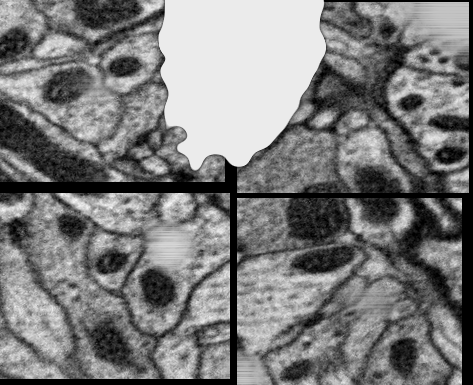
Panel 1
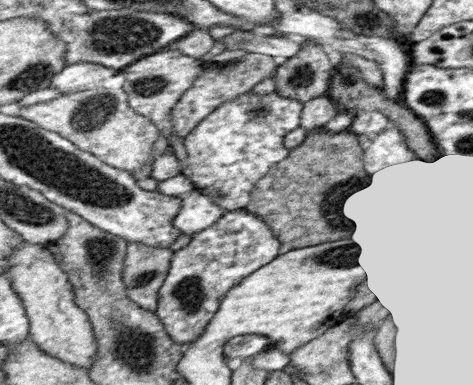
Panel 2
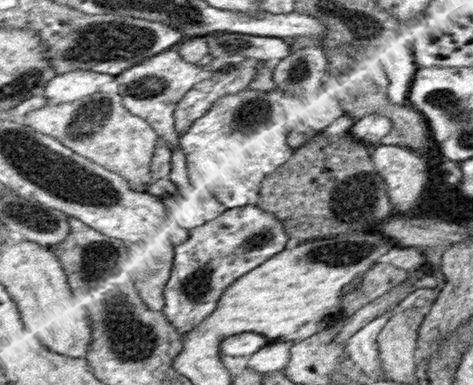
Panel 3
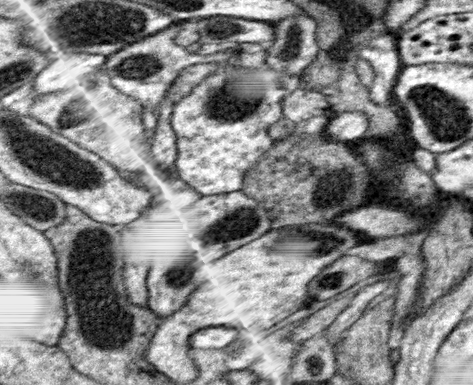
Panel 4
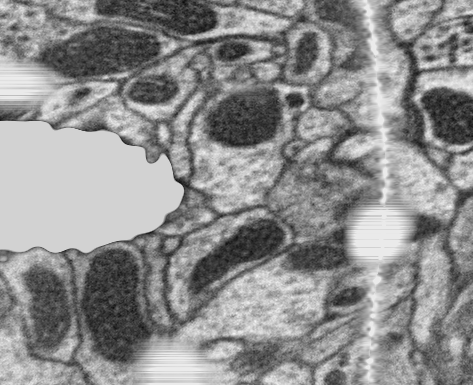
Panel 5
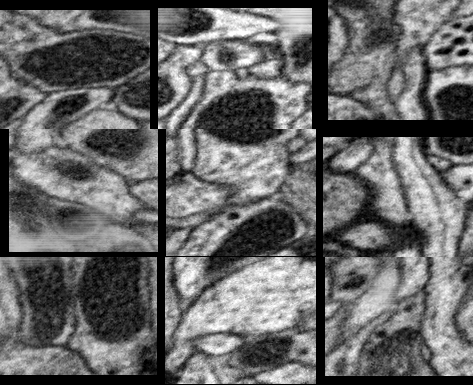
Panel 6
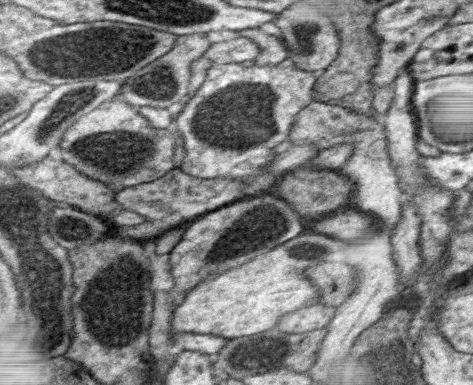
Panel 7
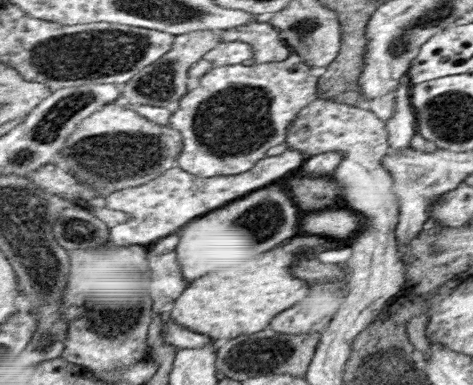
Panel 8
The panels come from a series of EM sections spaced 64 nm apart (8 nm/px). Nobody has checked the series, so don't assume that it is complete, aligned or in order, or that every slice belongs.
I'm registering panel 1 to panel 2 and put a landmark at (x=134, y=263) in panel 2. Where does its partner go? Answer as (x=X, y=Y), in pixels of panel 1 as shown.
(x=105, y=246)

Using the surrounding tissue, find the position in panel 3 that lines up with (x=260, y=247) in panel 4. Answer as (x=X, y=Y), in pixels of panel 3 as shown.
(x=284, y=258)

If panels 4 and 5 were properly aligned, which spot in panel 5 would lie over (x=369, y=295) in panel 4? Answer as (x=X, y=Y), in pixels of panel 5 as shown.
(x=387, y=301)

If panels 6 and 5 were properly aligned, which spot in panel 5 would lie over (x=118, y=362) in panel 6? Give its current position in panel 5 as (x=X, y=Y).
(x=119, y=378)

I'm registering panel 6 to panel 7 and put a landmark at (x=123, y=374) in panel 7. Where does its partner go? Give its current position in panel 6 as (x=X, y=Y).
(x=122, y=363)

